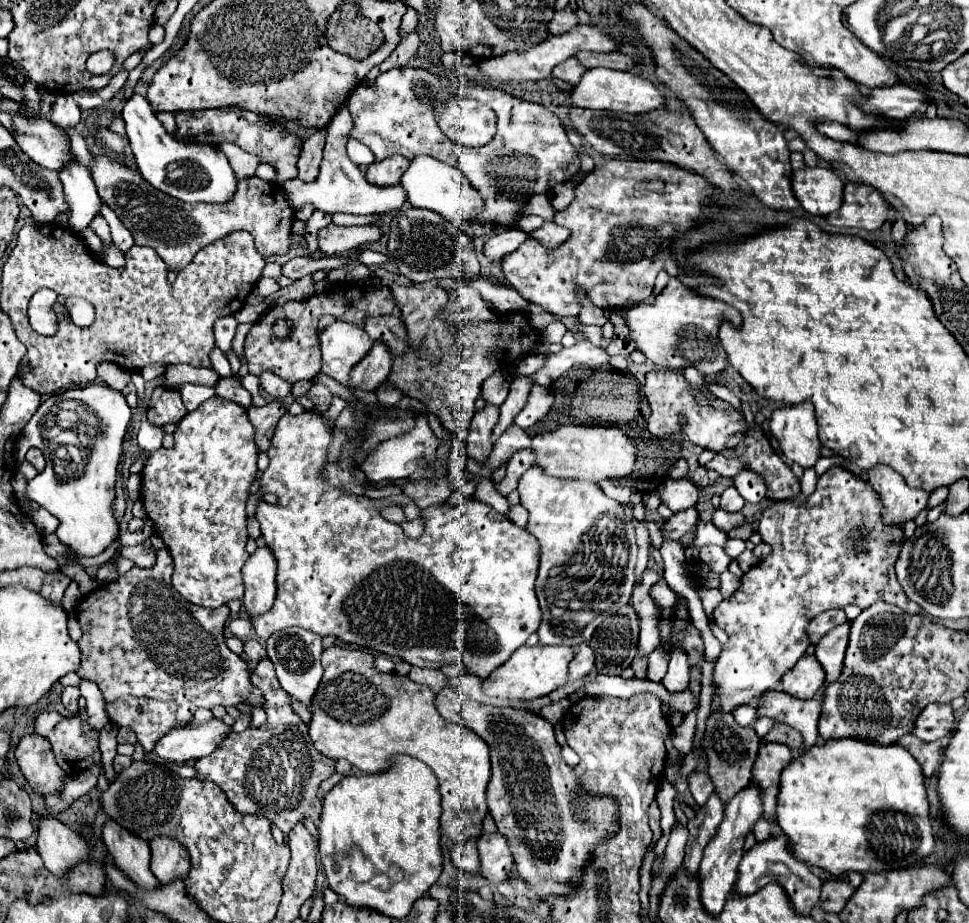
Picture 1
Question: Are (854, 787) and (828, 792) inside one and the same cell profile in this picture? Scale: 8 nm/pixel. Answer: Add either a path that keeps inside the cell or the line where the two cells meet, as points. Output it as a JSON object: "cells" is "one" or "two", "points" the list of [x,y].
{"cells":"one","points":[[842,785]]}

